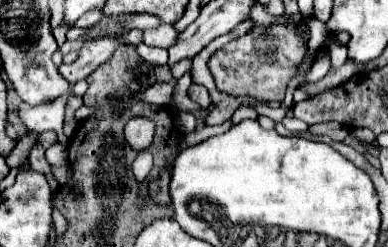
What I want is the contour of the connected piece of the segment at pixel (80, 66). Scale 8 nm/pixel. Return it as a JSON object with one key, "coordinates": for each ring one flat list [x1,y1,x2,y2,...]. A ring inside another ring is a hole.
{"coordinates":[[120,37,90,39,78,51,78,59,72,65,60,67,60,73,70,83,76,83,78,79,86,79,86,75,90,75,96,69,96,65,102,65,102,61,108,61,112,57,112,53,118,49,118,45,120,45]]}

